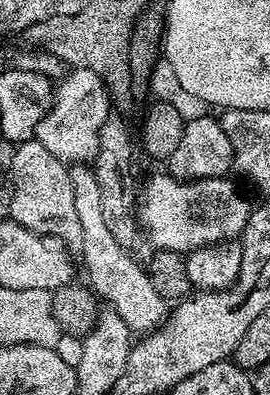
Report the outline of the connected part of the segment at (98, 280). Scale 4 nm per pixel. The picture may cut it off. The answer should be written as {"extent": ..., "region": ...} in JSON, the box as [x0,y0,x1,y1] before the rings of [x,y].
{"extent":[69,164,170,336],"region":[[[76,164],[69,169],[70,184],[74,184],[74,208],[78,212],[78,224],[82,224],[82,244],[79,257],[84,257],[84,266],[88,269],[87,285],[101,303],[118,312],[122,320],[137,335],[144,336],[164,325],[164,319],[170,313],[169,303],[150,284],[148,271],[131,258],[129,251],[114,236],[110,236],[110,227],[106,225],[106,215],[102,212],[102,196],[98,189],[98,176],[84,164]]]}

